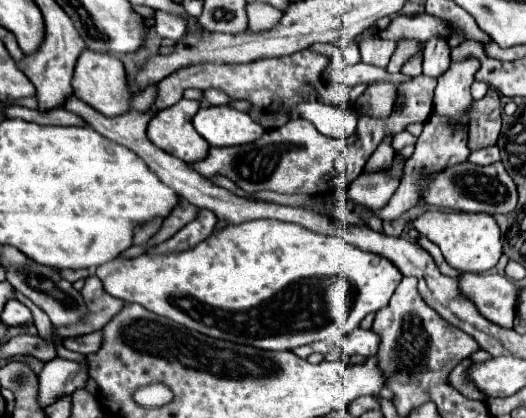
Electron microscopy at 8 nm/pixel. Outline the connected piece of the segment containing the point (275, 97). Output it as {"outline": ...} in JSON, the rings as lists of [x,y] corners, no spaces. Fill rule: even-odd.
{"outline":[[[300,50],[290,56],[280,56],[280,58],[260,58],[248,64],[194,64],[188,68],[180,68],[172,72],[172,76],[166,76],[158,84],[158,96],[156,104],[160,108],[168,108],[176,104],[182,98],[182,92],[186,88],[198,88],[198,90],[208,90],[208,88],[218,88],[226,92],[234,100],[244,100],[250,104],[248,114],[258,122],[262,114],[284,114],[290,120],[298,118],[294,108],[302,102],[312,102],[316,100],[316,90],[322,84],[324,72],[328,68],[328,58],[322,54],[316,54],[312,50]]]}

